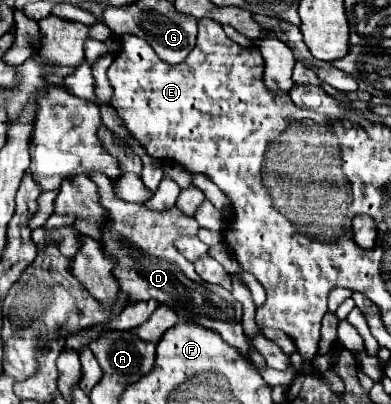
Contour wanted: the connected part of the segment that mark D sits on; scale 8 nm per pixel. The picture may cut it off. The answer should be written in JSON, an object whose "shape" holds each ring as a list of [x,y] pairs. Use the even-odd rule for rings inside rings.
{"shape":[[[92,174],[90,178],[98,184],[102,206],[106,206],[106,212],[110,214],[102,246],[106,252],[118,258],[114,278],[120,282],[120,290],[126,290],[130,294],[130,304],[138,300],[158,300],[160,304],[168,304],[176,310],[180,320],[188,320],[192,324],[200,324],[218,332],[224,338],[224,342],[234,346],[242,354],[242,358],[250,362],[248,342],[242,332],[240,302],[236,302],[234,296],[222,286],[204,282],[196,274],[194,264],[182,258],[178,250],[174,250],[174,238],[180,234],[196,236],[200,228],[198,222],[192,216],[186,216],[176,206],[158,212],[140,204],[122,202],[120,198],[116,198],[112,182],[108,178],[102,178],[102,174]]]}

